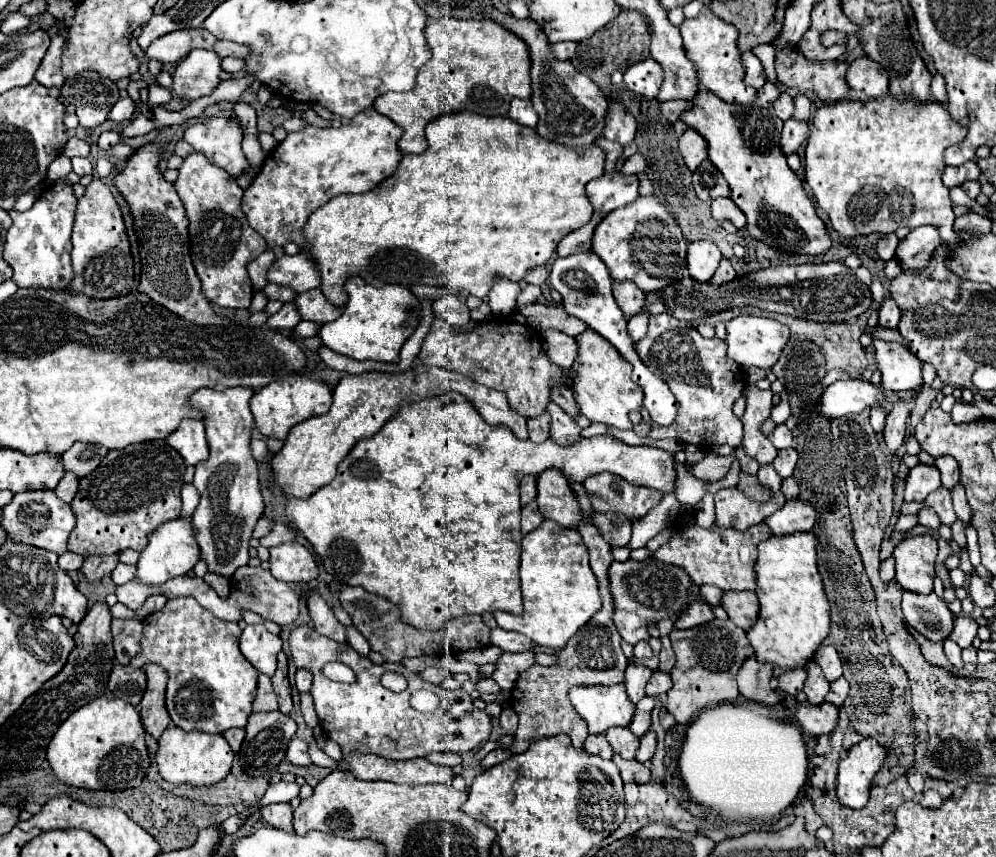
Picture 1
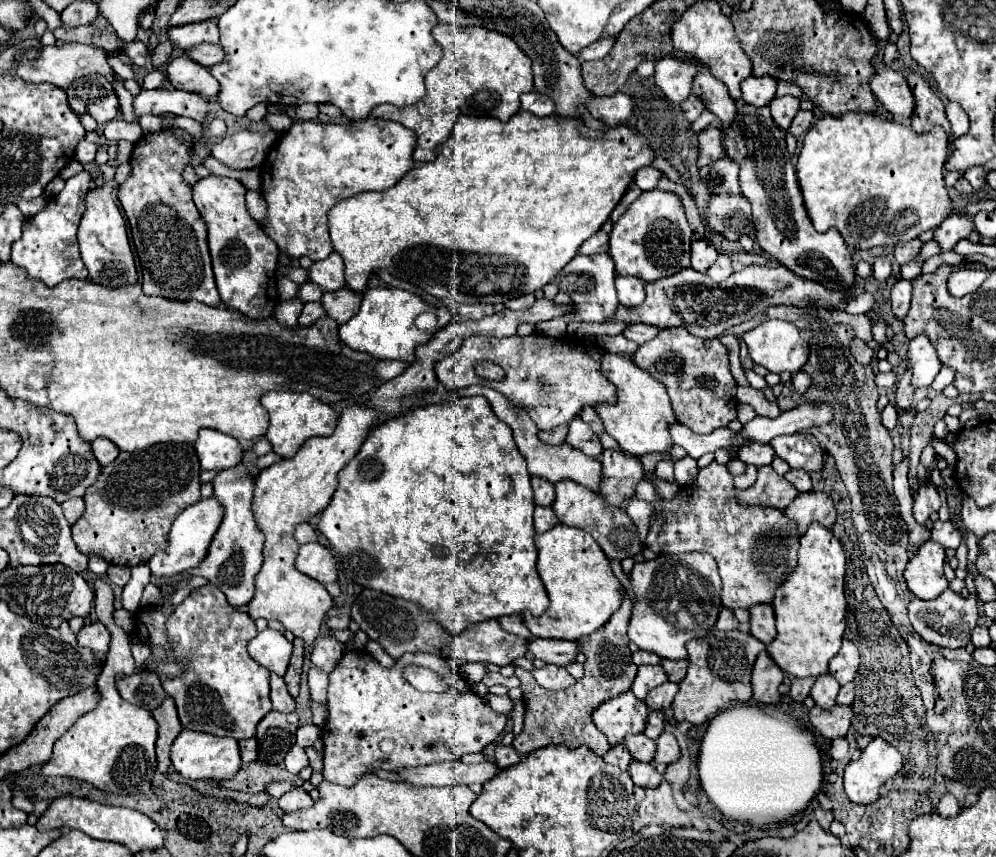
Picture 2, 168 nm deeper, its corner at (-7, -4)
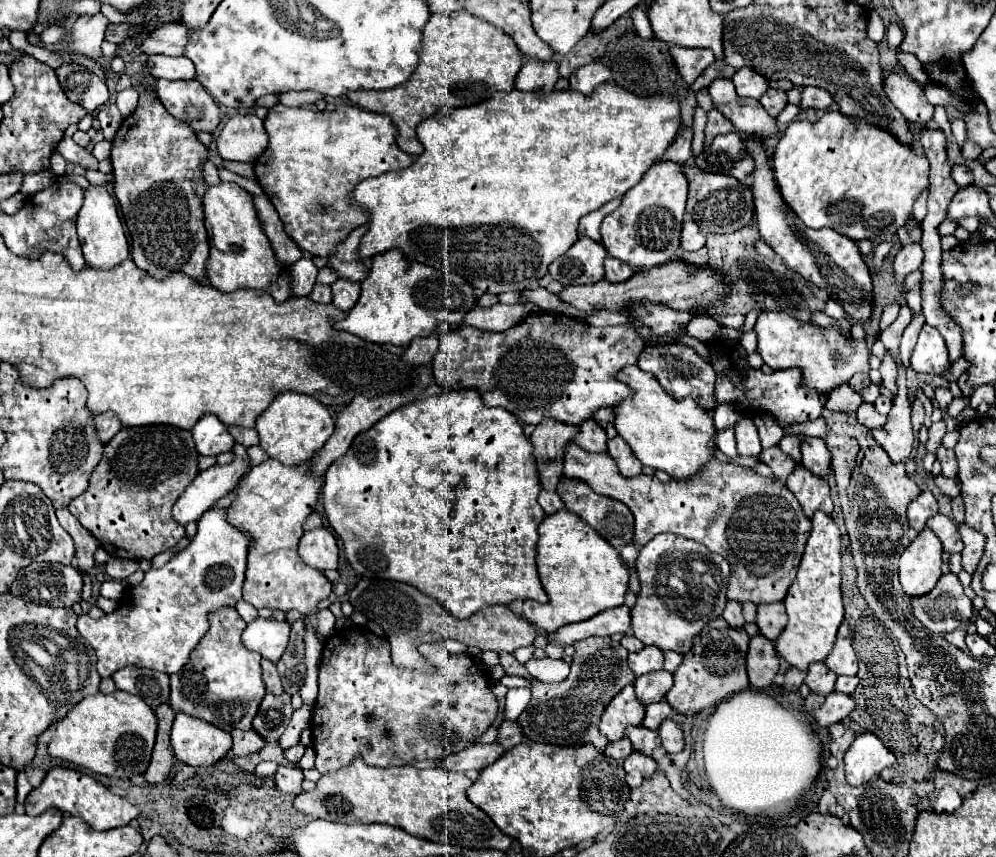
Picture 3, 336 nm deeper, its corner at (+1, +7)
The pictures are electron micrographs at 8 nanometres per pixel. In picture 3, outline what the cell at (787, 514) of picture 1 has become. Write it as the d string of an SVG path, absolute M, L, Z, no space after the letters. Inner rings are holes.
M798 465L786 481L788 489L796 495L800 505L804 507L804 513L812 517L814 511L822 509L824 513L832 513L832 499L830 499L830 487L824 479L812 475L808 469Z

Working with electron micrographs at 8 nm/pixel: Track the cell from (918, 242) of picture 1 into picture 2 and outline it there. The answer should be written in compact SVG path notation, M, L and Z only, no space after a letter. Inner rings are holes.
M948 216L936 230L934 230L934 240L938 242L942 252L952 252L952 248L968 238L968 234L972 232L974 222L968 216Z

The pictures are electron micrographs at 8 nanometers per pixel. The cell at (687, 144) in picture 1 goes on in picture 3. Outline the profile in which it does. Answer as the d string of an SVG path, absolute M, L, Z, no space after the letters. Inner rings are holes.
M712 109L708 111L708 123L706 123L706 145L710 145L714 141L716 135L724 135L724 133L730 133L734 131L734 125L718 111L718 109Z

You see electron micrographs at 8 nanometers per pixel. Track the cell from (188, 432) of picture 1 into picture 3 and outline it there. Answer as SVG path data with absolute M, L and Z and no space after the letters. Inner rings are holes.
M206 413L192 429L192 437L196 441L196 449L200 455L218 455L224 451L232 451L234 439L220 423L220 419L212 413Z

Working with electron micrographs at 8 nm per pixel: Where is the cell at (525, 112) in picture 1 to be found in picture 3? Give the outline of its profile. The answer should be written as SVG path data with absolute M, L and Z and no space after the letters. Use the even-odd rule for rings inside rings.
M528 61L518 77L516 77L516 89L520 91L552 91L554 83L558 81L558 63L556 61Z

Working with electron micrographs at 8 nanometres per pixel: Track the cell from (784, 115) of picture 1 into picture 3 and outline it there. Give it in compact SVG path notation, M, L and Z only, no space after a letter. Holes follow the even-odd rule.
M768 89L762 97L760 97L760 103L764 105L764 109L768 113L772 113L774 117L780 115L780 111L786 107L786 93L780 91L780 89Z

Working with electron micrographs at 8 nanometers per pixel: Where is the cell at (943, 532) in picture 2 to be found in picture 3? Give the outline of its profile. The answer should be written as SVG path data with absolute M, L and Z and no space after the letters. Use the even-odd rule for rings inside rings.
M938 513L938 515L934 515L932 519L928 519L926 525L938 535L938 539L942 541L946 553L954 555L954 553L960 553L960 551L962 551L962 541L960 541L958 525L956 525L950 517Z

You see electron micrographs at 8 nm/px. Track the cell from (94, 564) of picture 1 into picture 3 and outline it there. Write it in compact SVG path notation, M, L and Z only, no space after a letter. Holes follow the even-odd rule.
M110 559L106 563L106 573L116 579L116 581L122 581L126 579L128 575L132 575L134 571L138 569L138 563L136 561L122 561L122 559Z

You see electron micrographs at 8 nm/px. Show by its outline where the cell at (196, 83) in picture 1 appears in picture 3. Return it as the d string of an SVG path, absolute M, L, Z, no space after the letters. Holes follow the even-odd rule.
M150 55L148 67L156 79L194 79L196 71L188 57L166 57Z

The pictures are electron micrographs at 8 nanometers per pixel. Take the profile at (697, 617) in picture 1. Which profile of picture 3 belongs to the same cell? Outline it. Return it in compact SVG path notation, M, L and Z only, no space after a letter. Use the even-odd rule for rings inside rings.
M728 601L728 605L726 605L726 609L724 609L724 613L722 613L722 617L726 619L726 623L730 625L730 627L744 627L744 615L742 615L742 605L740 603L736 603L736 601Z

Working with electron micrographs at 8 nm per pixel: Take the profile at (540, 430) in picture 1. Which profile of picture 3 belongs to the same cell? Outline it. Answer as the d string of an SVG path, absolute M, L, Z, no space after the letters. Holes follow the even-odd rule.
M544 419L536 425L530 441L534 445L534 455L538 461L540 483L544 489L554 491L558 481L564 477L564 449L566 443L574 439L578 427L564 425L554 419Z

